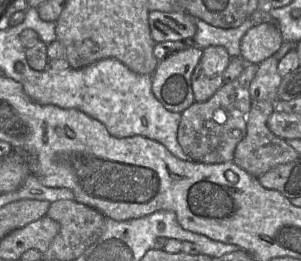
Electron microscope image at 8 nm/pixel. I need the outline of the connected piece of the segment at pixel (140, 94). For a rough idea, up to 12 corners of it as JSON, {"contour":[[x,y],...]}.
{"contour":[[115,58],[60,72],[22,64],[41,105],[78,109],[117,138],[145,136],[181,160],[181,113],[152,75]]}

